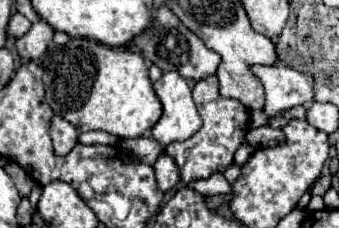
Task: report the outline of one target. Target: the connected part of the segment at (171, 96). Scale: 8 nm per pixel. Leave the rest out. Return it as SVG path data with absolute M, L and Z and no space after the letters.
M167 71L153 87L163 103L163 115L153 125L151 137L165 147L195 135L201 129L201 115L197 113L187 81L177 71Z

